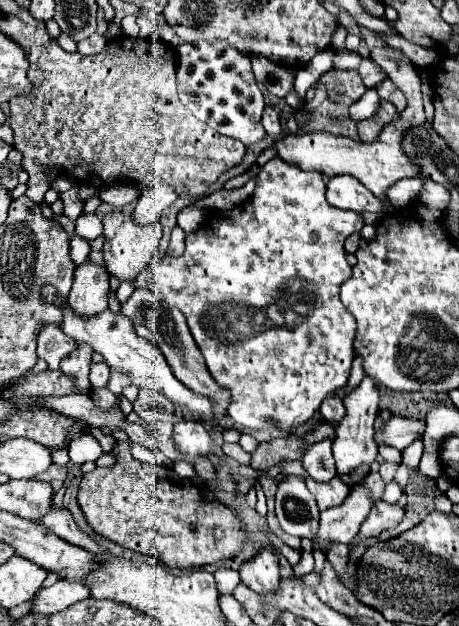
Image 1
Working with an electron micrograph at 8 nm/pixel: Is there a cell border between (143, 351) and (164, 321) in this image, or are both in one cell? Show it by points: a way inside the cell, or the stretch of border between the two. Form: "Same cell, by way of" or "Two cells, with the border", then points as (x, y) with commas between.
Two cells, with the border (120, 313), (129, 318), (133, 323), (135, 332), (141, 338), (152, 342), (161, 350), (173, 374), (181, 382), (184, 382), (185, 386), (209, 397)

